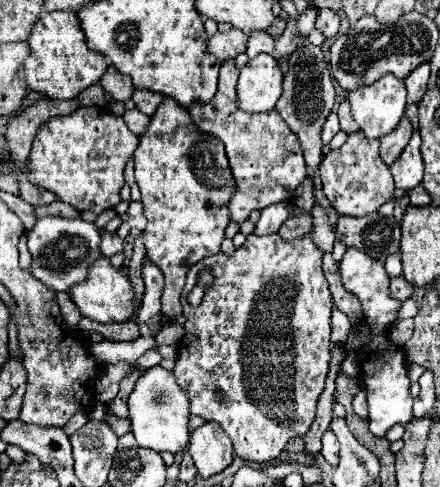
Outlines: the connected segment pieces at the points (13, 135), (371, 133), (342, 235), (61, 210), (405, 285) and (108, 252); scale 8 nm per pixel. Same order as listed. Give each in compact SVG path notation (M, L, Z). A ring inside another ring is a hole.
M42 99L38 103L34 103L32 107L28 107L22 115L14 117L8 123L8 131L6 131L6 141L10 151L16 155L18 161L26 161L32 141L36 137L36 131L40 129L42 123L46 123L52 117L60 117L60 115L70 115L72 111L76 111L80 107L80 101L72 99L68 103L60 103L60 101L52 101L52 99Z
M384 75L376 83L360 87L348 95L354 119L368 139L388 135L404 117L406 87L394 75Z
M380 213L364 217L338 217L336 239L346 247L364 249L374 259L386 259L400 251L400 225L394 217Z
M56 201L50 205L35 207L35 214L38 218L45 216L58 216L62 218L74 218L79 216L79 212L67 203Z
M400 275L400 277L394 277L394 279L392 279L392 283L390 283L390 295L392 295L394 299L404 301L404 299L408 299L408 297L414 295L414 287L412 287L412 283L408 283L408 281Z
M102 233L102 245L100 245L100 249L102 249L102 255L106 255L106 257L112 257L114 253L120 253L122 249L124 249L124 241L116 235L116 233Z

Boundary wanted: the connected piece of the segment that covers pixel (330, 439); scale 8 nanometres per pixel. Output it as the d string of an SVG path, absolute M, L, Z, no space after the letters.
M326 431L322 437L322 455L330 465L338 463L338 443L336 443L336 435L332 431Z

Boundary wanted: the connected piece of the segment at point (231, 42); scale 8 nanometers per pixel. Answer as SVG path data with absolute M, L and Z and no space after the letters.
M230 29L228 33L214 33L208 43L206 51L216 55L216 59L234 59L238 53L246 51L246 35L240 29Z

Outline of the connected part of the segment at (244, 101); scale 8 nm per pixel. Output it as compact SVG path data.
M256 55L240 69L240 109L248 113L272 111L282 95L282 71L270 55Z

